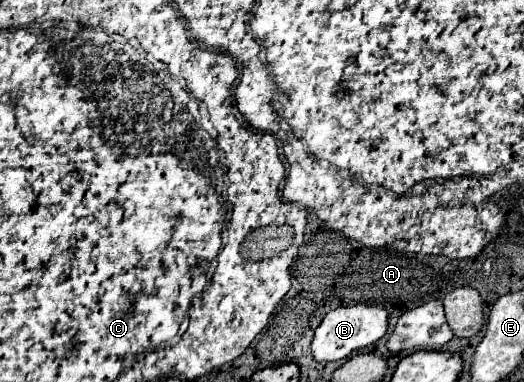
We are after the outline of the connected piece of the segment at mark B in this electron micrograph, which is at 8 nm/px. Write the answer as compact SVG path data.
M358 303L352 307L340 307L330 311L320 327L316 329L312 341L312 355L316 361L340 361L352 351L376 343L388 331L388 311L378 305Z

